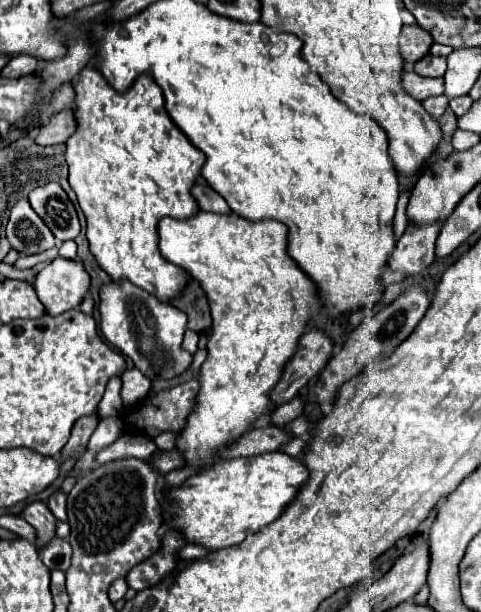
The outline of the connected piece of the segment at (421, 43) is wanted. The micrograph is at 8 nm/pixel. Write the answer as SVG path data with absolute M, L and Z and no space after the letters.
M417 23L403 27L401 39L399 39L399 49L407 63L415 63L421 57L425 57L429 53L431 45L433 45L433 37L425 29L421 29Z

